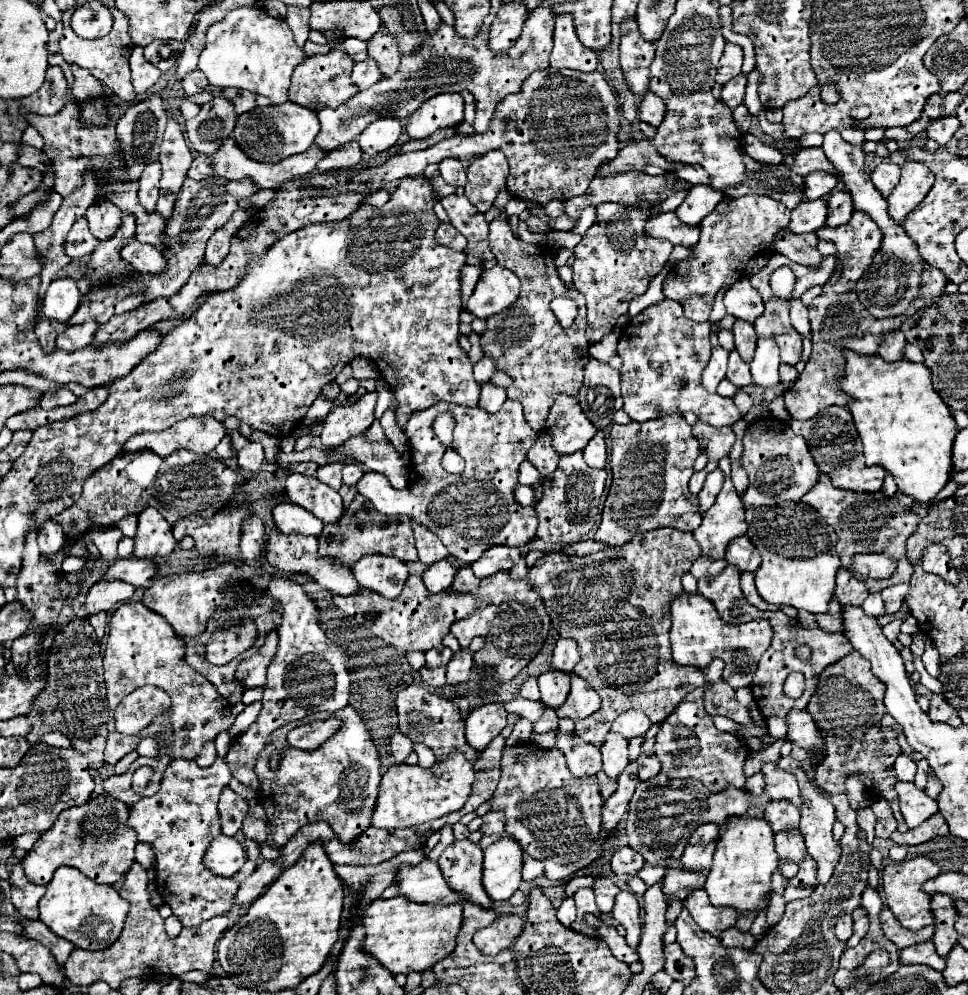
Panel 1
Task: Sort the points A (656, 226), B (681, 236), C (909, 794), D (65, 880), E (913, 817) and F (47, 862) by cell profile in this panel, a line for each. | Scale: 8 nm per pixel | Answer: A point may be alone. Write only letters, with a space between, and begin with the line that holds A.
A B
C E
D
F

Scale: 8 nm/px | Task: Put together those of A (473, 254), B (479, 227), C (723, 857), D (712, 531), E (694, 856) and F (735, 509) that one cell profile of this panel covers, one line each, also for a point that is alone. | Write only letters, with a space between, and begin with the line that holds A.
A B
C
D F
E

